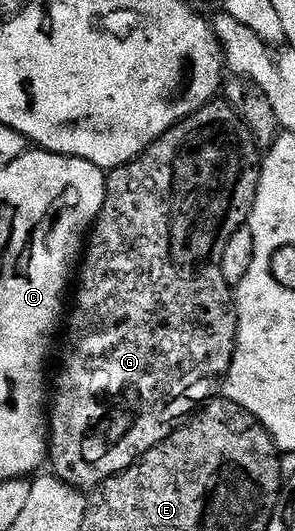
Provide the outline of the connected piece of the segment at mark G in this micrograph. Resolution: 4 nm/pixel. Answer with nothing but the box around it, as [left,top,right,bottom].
[47,104,261,487]

